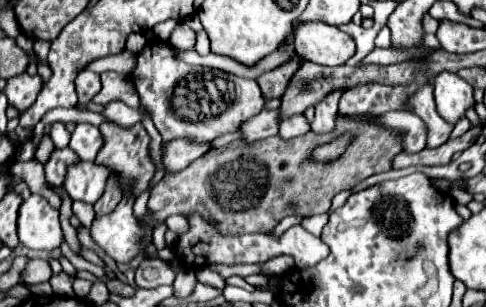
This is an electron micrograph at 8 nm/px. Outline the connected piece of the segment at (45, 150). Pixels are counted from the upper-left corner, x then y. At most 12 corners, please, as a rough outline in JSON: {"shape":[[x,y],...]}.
{"shape":[[48,136],[40,140],[36,160],[44,164],[54,150]]}

